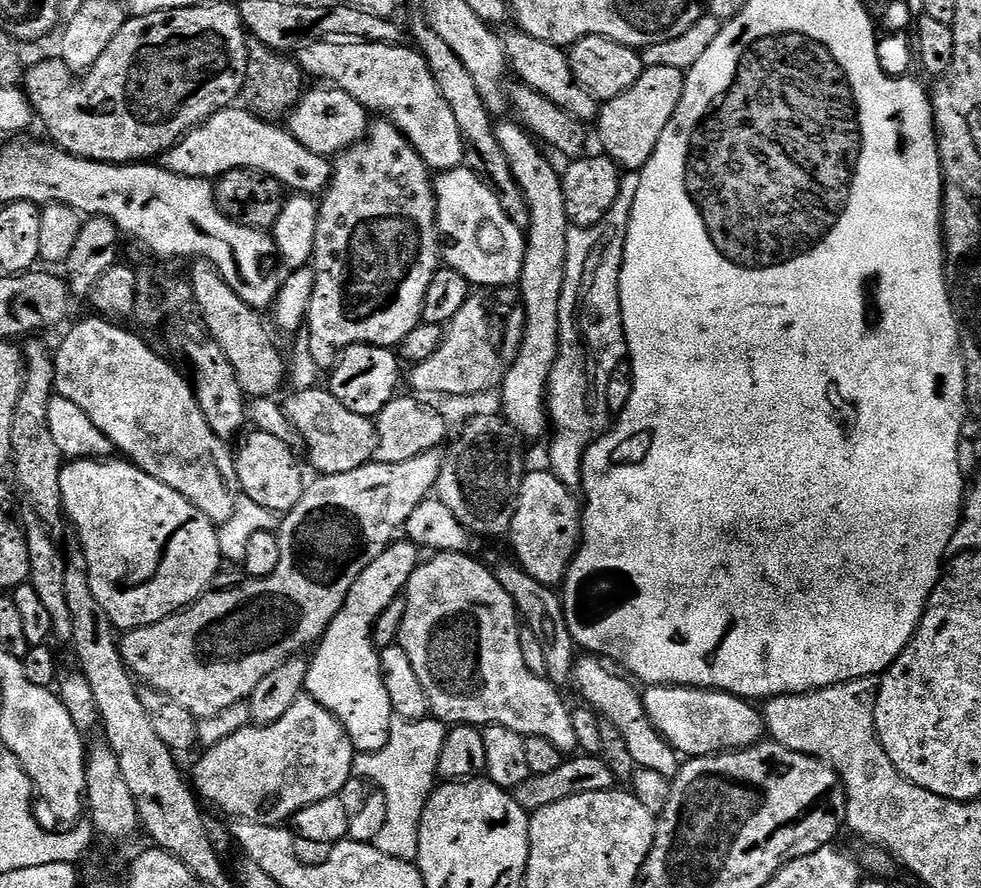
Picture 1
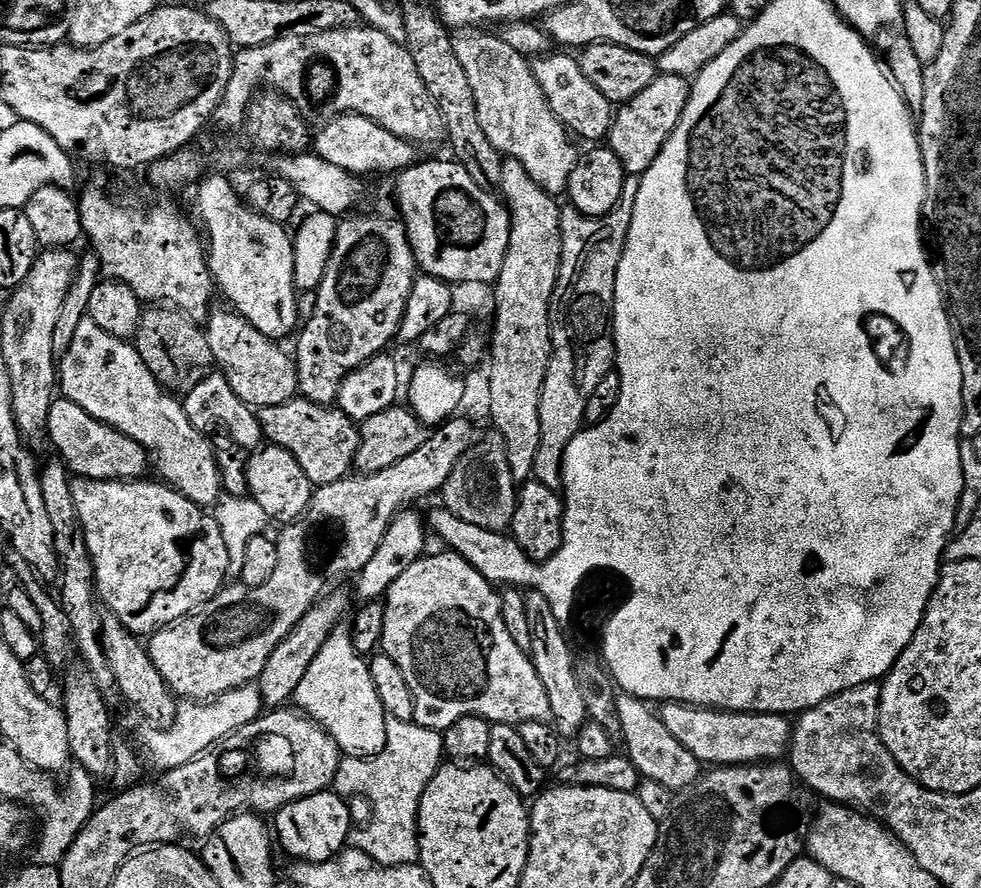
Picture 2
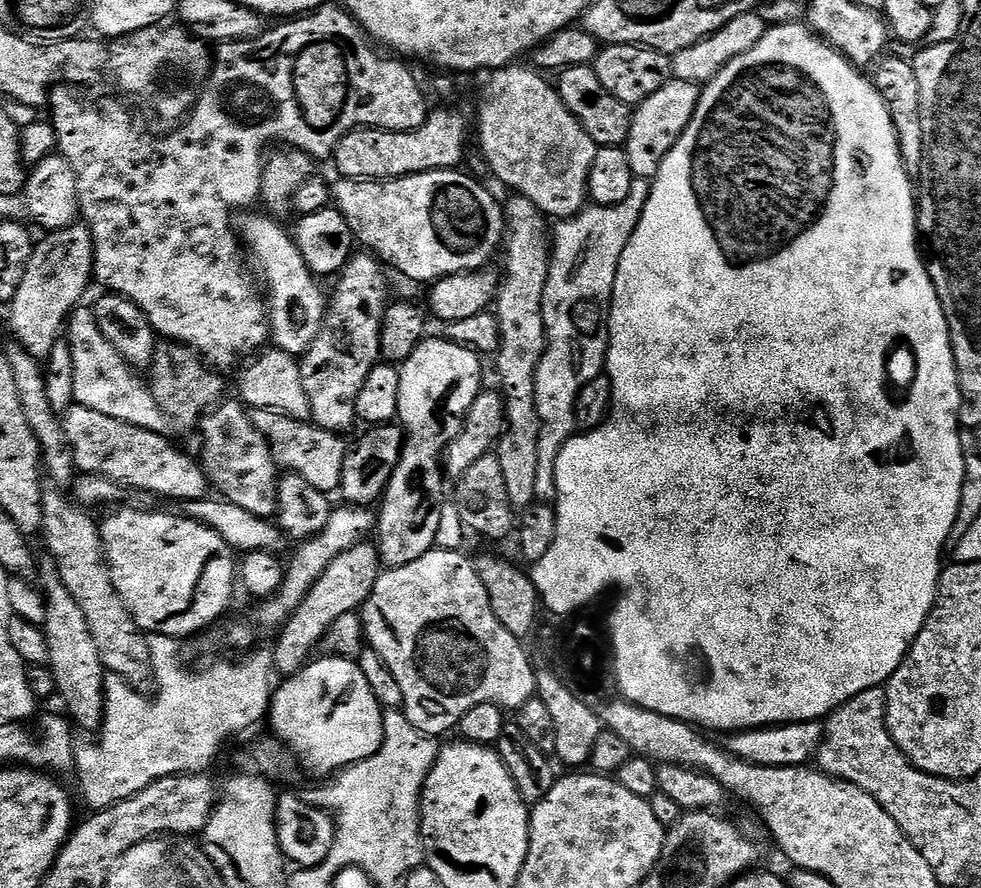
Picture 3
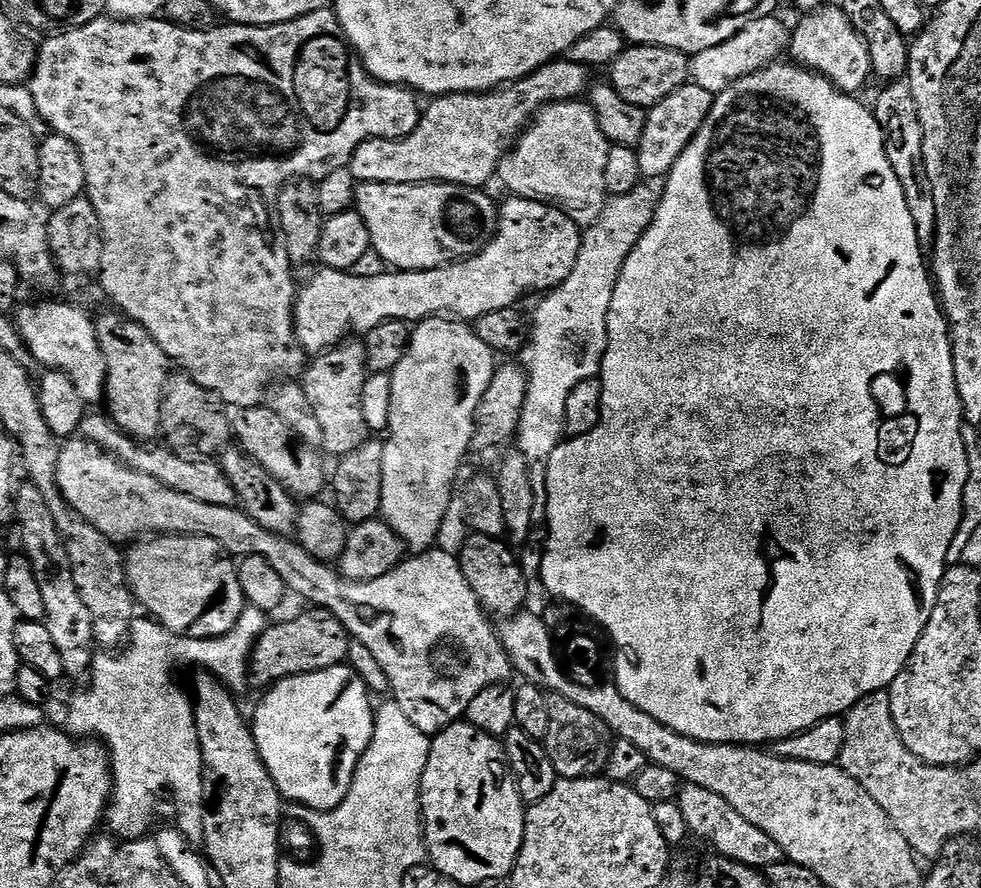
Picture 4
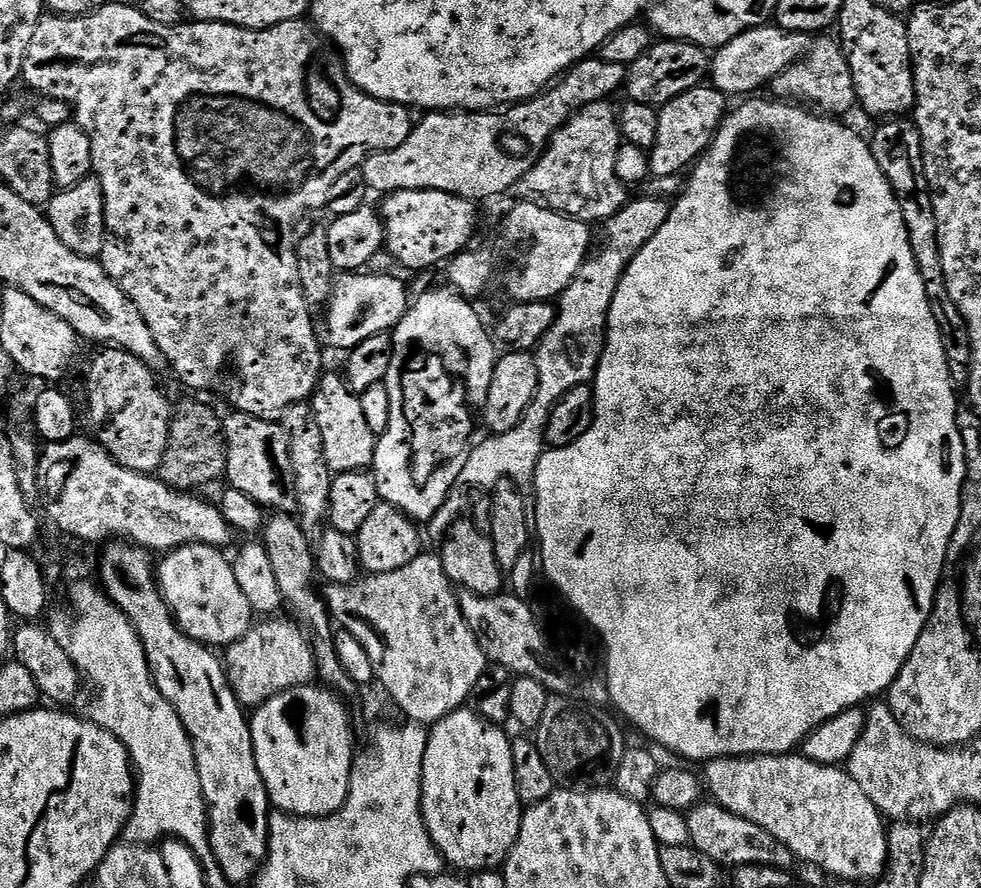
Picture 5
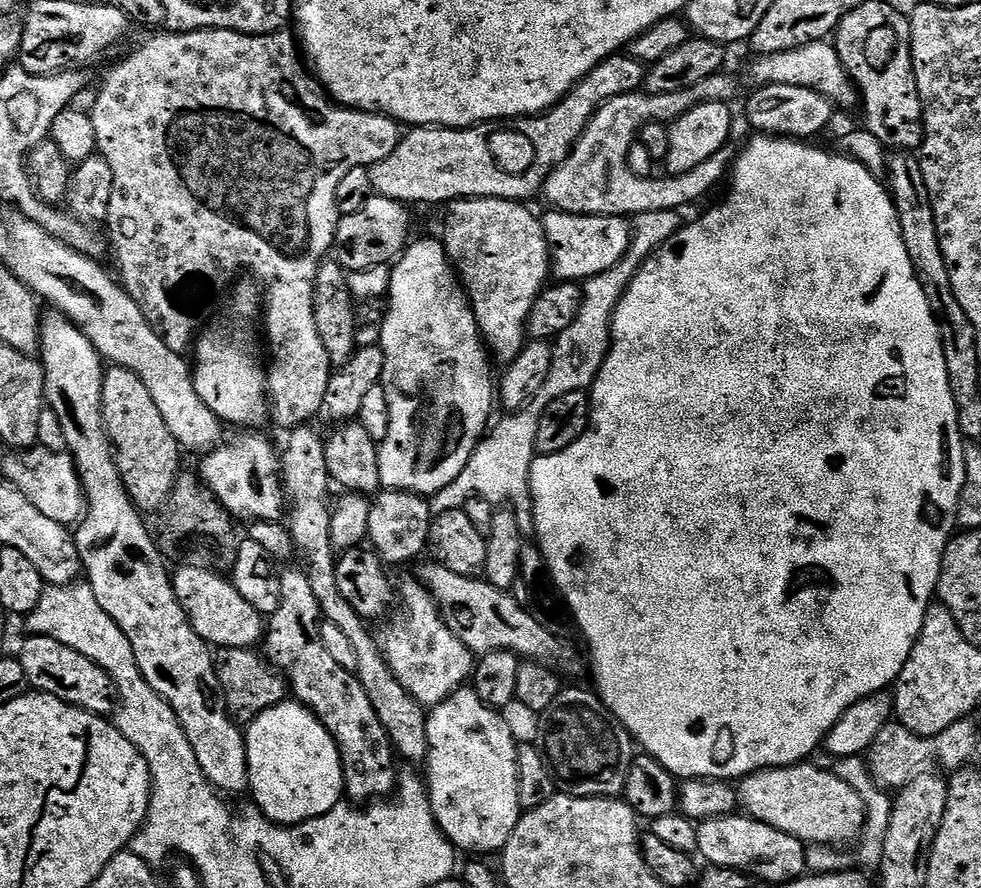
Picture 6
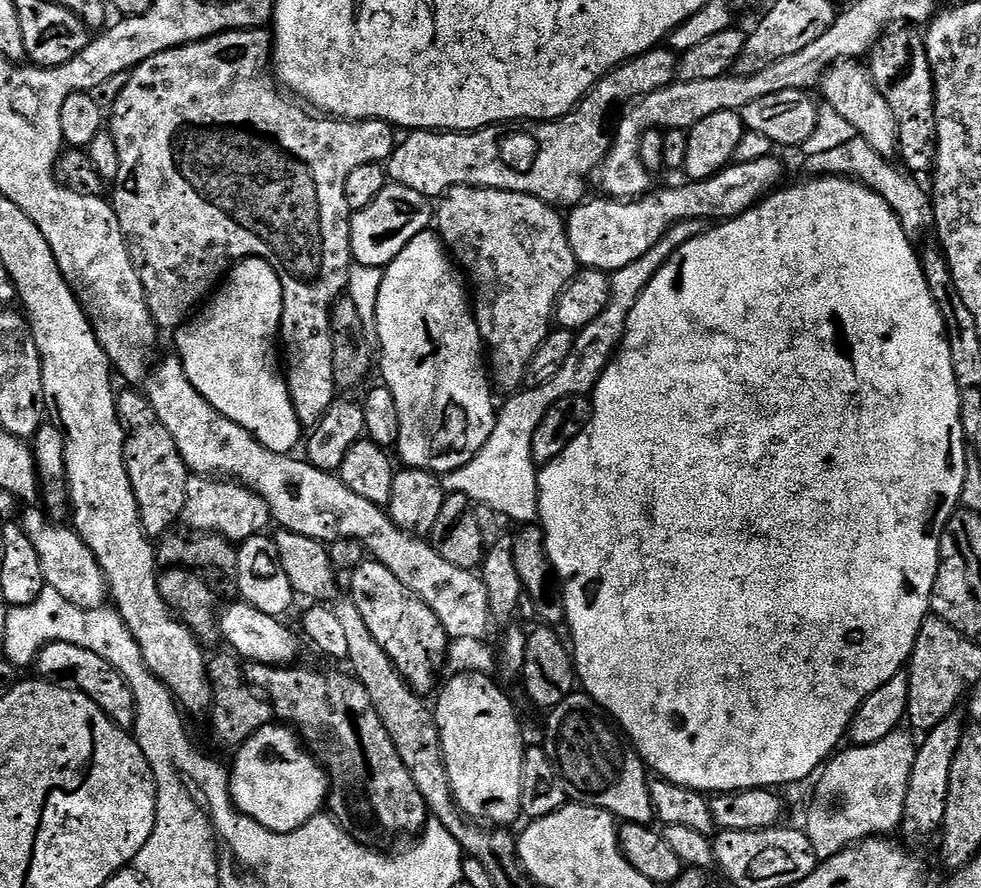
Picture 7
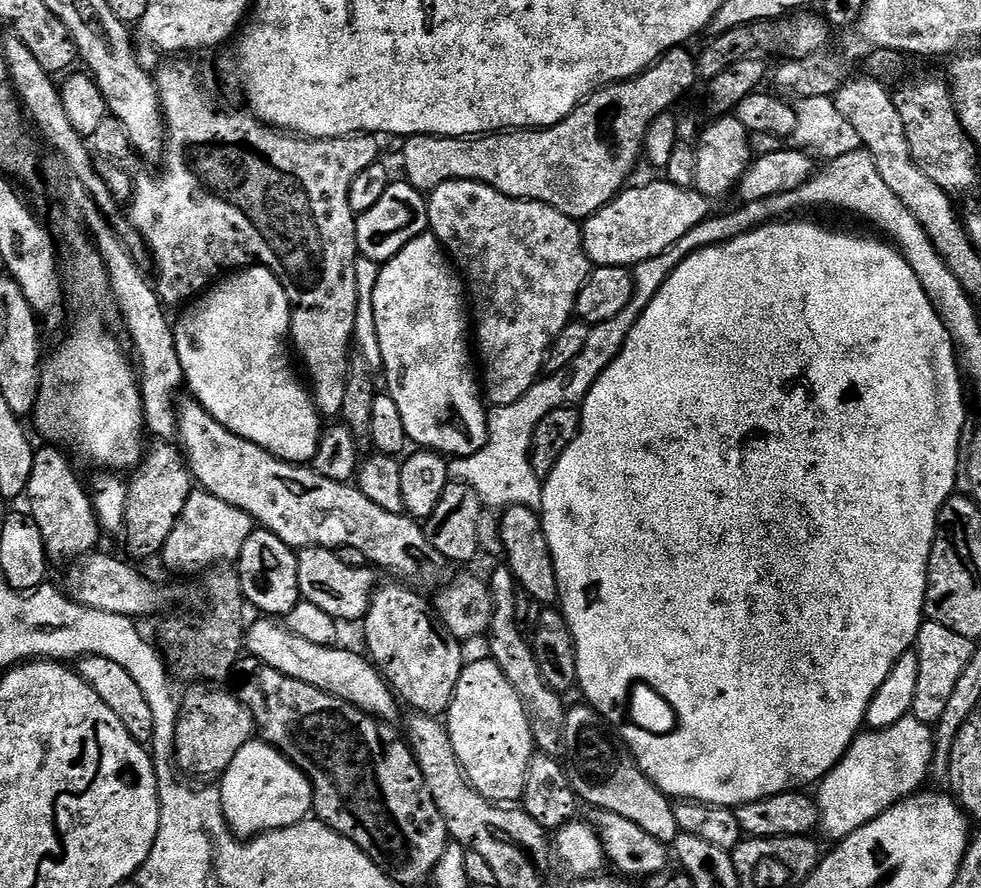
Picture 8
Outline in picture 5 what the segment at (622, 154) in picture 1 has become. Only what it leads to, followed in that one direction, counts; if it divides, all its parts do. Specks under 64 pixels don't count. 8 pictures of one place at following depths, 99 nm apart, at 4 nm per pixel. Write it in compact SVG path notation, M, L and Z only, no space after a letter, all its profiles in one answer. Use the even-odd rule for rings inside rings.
M701 86L678 94L660 109L658 118L658 139L654 142L648 161L652 167L652 176L656 178L676 178L680 171L691 169L700 155L712 145L716 131L730 108L729 97L711 86Z

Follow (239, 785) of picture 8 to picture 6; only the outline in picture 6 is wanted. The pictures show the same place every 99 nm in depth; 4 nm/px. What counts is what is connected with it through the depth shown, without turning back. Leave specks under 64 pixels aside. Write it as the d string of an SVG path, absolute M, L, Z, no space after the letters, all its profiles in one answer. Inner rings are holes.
M295 698L258 714L244 737L248 759L248 792L255 807L275 824L305 824L341 803L344 767L334 737L319 718Z

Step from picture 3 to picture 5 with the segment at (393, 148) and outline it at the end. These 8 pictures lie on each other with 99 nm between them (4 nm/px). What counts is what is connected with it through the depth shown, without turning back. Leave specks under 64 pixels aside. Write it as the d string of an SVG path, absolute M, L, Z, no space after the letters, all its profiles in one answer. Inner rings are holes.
M593 54L586 60L579 60L572 68L569 68L559 80L548 85L540 95L535 96L532 100L523 100L521 104L513 104L505 107L503 110L493 110L490 112L428 112L425 115L425 120L415 125L410 134L410 138L406 138L406 142L402 142L402 146L398 146L389 152L376 152L369 156L364 161L362 167L364 170L364 177L368 183L369 189L373 193L380 192L379 194L387 194L389 192L401 192L402 190L442 190L446 194L454 194L461 196L473 202L481 202L480 200L488 200L491 196L500 196L503 192L508 192L519 185L520 180L523 178L530 169L532 169L540 155L544 153L544 149L548 147L549 142L560 127L566 122L570 122L570 118L574 118L574 114L578 114L586 106L590 106L599 100L608 100L617 91L618 93L623 89L625 80L628 79L628 69L625 65L618 62L606 62L601 60L599 55Z

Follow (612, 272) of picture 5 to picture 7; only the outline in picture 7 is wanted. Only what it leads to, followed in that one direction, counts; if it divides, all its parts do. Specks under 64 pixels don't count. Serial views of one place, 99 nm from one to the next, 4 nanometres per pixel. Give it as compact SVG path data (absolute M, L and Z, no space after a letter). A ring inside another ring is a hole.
M684 220L682 223L673 224L652 248L646 250L646 254L642 254L642 258L611 273L612 289L606 308L598 318L594 318L594 322L590 322L590 326L581 328L575 333L576 341L572 353L566 358L566 362L562 362L562 370L558 370L558 374L554 374L554 378L550 378L550 382L546 382L542 387L519 393L520 412L512 412L509 416L501 415L496 422L496 432L504 440L486 441L482 450L478 450L476 457L466 462L466 466L453 472L443 473L442 483L445 493L462 494L477 505L485 504L490 511L513 520L516 526L532 526L537 523L540 514L540 497L538 465L532 459L532 435L538 422L554 402L571 396L588 396L591 393L596 383L600 381L606 366L616 355L616 349L620 347L628 315L630 310L634 310L634 302L638 302L640 291L651 282L657 270L677 249L690 238L700 236L705 230L706 224L703 220ZM512 432L516 432L517 440L508 440Z

